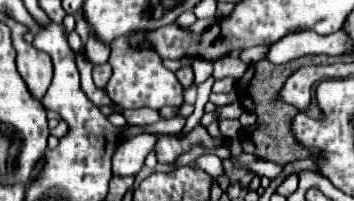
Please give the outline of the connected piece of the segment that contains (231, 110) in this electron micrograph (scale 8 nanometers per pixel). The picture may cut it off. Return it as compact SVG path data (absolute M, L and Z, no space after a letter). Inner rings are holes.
M233 102L233 104L227 104L227 106L217 108L217 112L219 112L219 118L221 118L221 120L223 120L223 118L239 118L241 112L243 112L243 108L241 108L239 102Z

